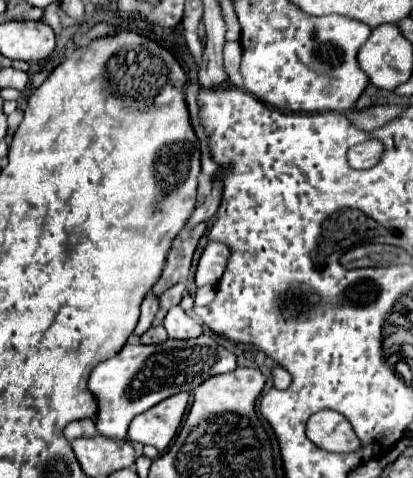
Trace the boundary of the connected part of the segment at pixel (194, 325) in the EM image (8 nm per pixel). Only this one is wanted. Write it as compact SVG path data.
M174 306L166 314L164 328L166 328L168 336L174 340L188 340L188 338L196 338L202 334L202 326L198 322L194 322L180 306Z

